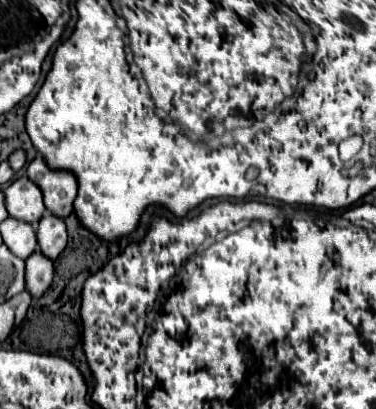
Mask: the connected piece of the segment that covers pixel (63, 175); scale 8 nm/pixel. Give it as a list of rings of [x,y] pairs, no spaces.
[[[37,156],[27,166],[27,178],[39,186],[43,192],[45,208],[57,216],[67,218],[73,212],[73,200],[77,196],[75,188],[75,176],[65,170],[49,170],[41,156]]]

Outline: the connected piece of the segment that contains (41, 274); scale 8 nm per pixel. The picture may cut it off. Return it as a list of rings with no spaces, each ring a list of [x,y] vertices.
[[[35,250],[33,256],[25,260],[25,290],[31,294],[33,300],[39,300],[43,292],[51,286],[51,280],[53,280],[53,262]]]

